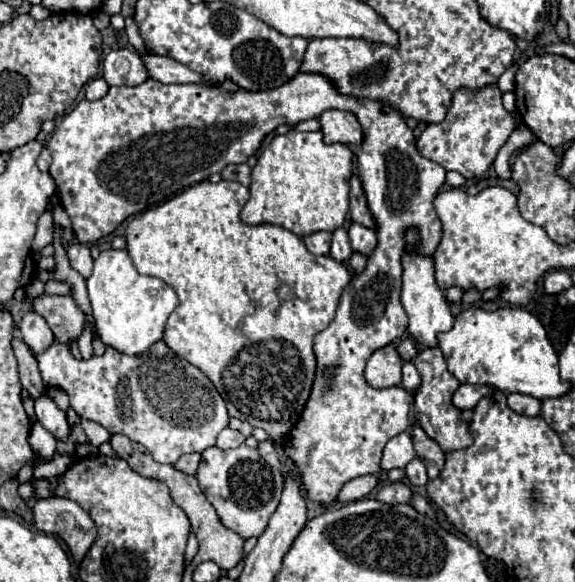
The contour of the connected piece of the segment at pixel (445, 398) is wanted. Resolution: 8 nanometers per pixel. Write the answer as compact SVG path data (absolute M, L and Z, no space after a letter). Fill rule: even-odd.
M428 347L422 349L414 361L416 369L422 375L422 387L414 395L414 411L416 411L416 421L420 427L426 431L430 439L434 439L442 451L456 451L456 449L466 449L472 445L472 435L468 431L468 423L462 419L462 411L452 405L452 395L460 387L460 381L450 375L446 369L446 359L438 347Z

